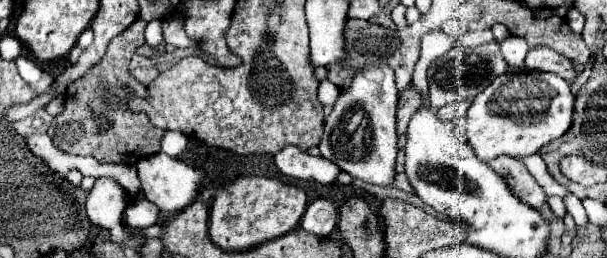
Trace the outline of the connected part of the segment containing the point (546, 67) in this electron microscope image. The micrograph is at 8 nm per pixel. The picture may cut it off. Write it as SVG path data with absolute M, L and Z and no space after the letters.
M534 47L530 49L530 53L526 55L526 67L528 69L538 69L538 71L552 71L556 75L560 75L566 81L576 81L578 73L574 67L574 61L566 59L564 55L558 55L556 51L550 51L548 47Z

